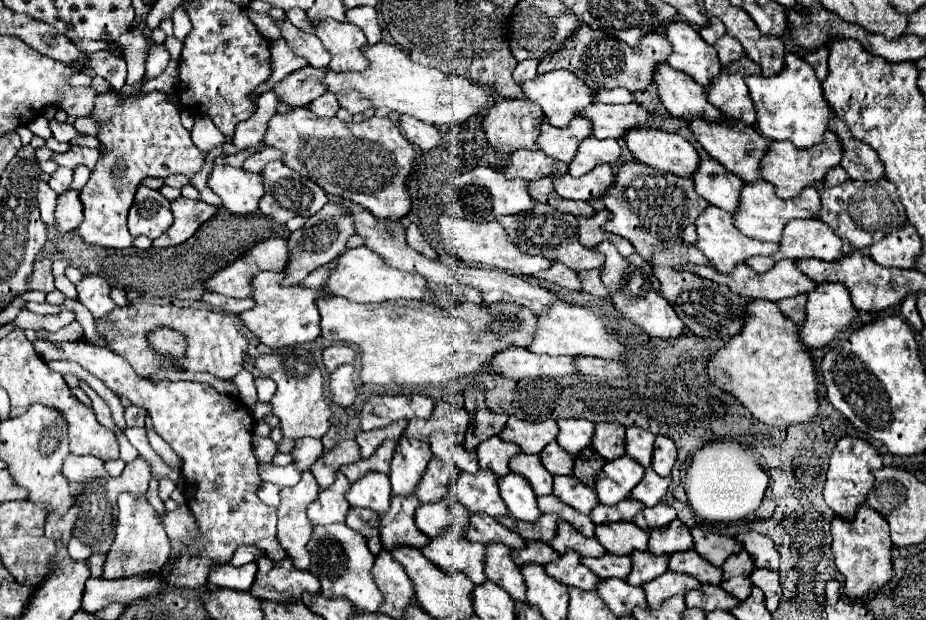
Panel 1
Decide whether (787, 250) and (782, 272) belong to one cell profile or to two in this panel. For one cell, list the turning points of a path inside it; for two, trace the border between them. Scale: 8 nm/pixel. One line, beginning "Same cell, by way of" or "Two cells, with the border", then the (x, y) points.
Two cells, with the border (744, 263), (754, 272), (764, 273), (771, 270), (778, 263), (778, 260), (790, 259), (795, 261)

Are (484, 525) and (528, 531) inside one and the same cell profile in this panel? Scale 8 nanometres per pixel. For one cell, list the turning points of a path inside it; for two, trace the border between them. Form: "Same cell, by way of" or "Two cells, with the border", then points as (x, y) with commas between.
Two cells, with the border (498, 519), (504, 526), (506, 526), (506, 528), (509, 528), (510, 530), (513, 530), (514, 532), (517, 532), (520, 536), (522, 536), (524, 542)

